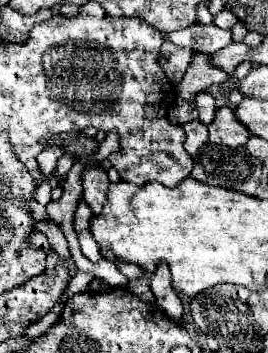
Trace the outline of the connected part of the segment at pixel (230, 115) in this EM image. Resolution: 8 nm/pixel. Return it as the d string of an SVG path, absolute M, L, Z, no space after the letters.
M222 106L216 110L216 116L212 124L208 126L210 142L212 144L226 144L226 146L244 146L250 138L250 130L242 126L242 122L236 118L234 108Z

